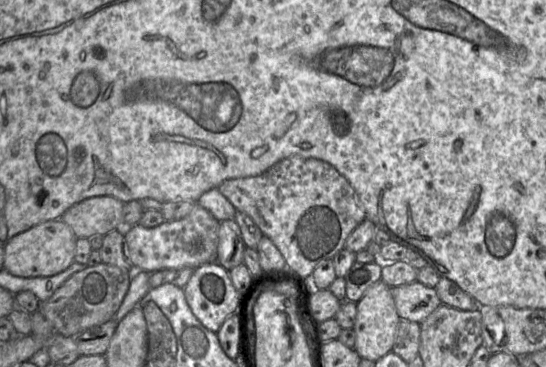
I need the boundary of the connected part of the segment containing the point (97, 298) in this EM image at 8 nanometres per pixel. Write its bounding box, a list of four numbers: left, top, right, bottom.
[39,263,130,337]

